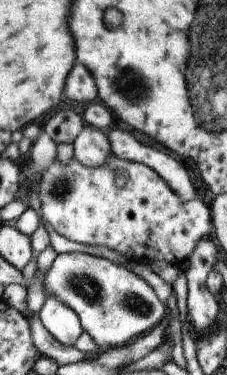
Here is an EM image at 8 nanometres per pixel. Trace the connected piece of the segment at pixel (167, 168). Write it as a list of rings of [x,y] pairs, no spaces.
[[[113,129],[107,137],[111,139],[115,157],[119,157],[123,161],[143,163],[143,165],[149,165],[151,169],[155,169],[167,181],[167,185],[171,185],[171,189],[183,199],[183,203],[191,203],[199,197],[181,159],[175,159],[155,147],[139,143],[133,137],[131,129],[127,129],[127,131]]]

